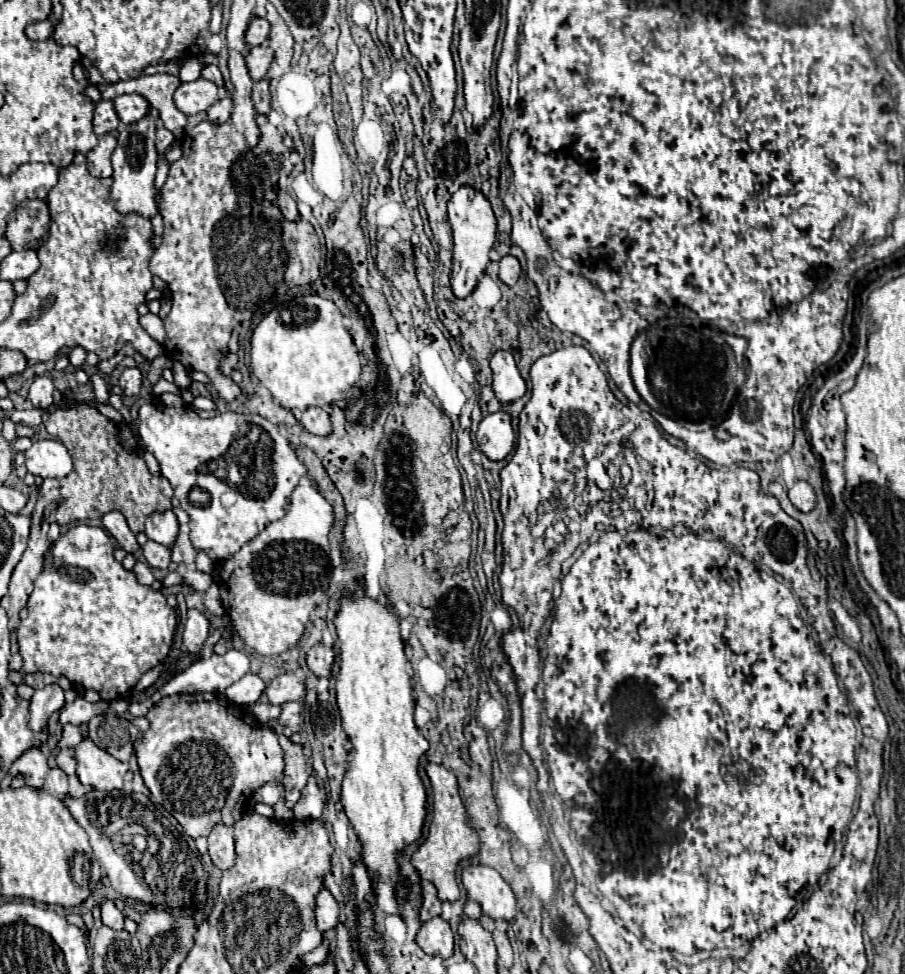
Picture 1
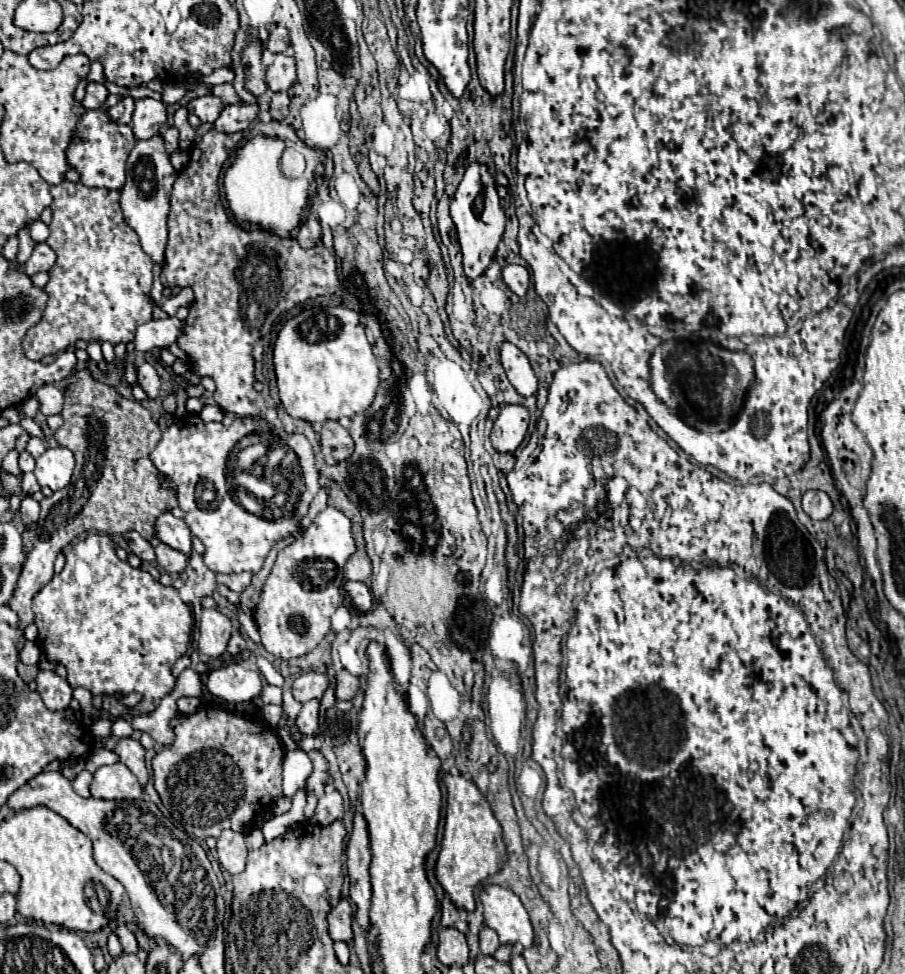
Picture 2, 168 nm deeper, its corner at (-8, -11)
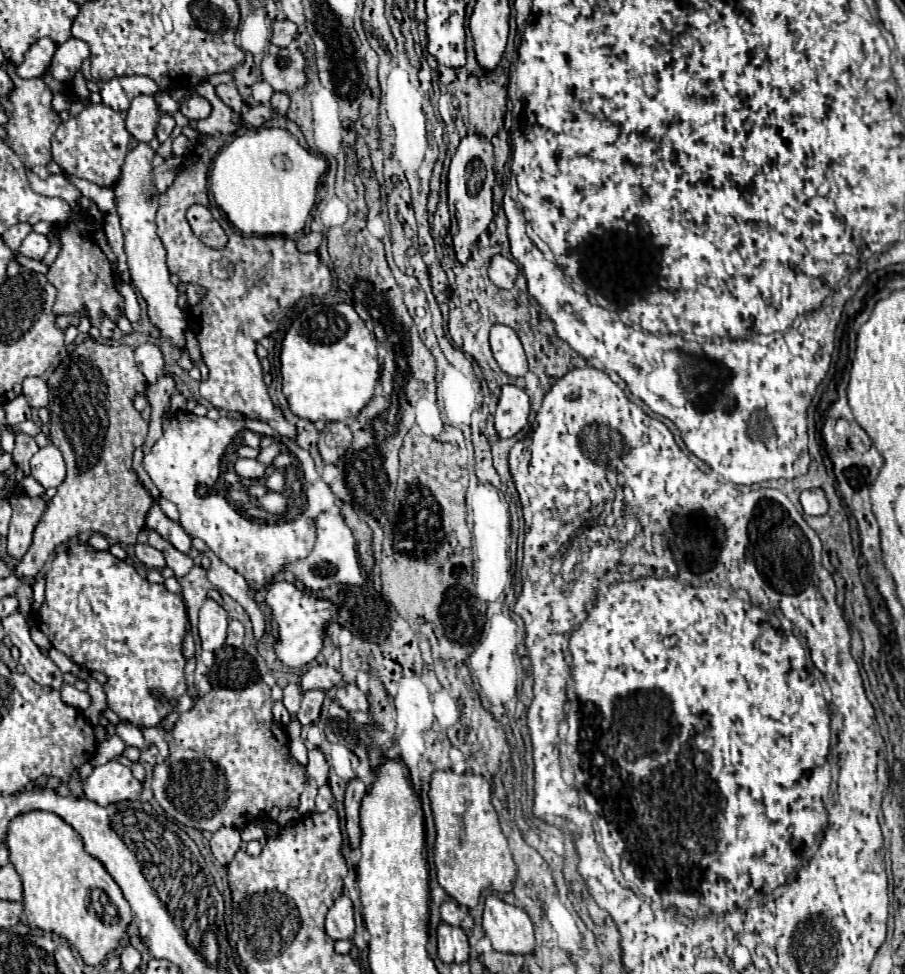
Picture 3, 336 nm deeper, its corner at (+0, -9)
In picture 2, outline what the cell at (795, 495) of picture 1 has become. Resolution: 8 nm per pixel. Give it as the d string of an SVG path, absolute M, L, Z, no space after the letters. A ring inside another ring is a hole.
M806 491L802 497L802 509L810 519L828 519L832 513L832 501L824 491Z

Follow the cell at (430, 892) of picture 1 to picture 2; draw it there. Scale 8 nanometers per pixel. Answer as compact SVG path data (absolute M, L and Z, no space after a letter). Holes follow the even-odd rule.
M444 897L444 901L442 901L442 919L440 919L440 925L442 925L442 927L454 927L458 921L460 921L460 919L458 919L458 909L454 907L454 903L452 903L448 897Z

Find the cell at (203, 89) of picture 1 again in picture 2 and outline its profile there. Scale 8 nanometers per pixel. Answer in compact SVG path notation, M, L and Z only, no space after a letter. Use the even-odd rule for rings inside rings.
M212 93L196 97L188 103L188 113L196 115L202 123L214 123L218 119L218 115L222 113L222 109L224 109L222 99L218 99Z

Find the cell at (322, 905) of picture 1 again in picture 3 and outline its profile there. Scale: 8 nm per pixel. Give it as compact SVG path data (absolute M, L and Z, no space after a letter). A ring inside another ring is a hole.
M342 895L334 901L326 917L326 933L332 939L352 939L354 937L354 907L352 901Z

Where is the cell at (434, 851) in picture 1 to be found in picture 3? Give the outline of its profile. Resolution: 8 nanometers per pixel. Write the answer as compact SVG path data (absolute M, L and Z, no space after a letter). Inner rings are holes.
M436 771L432 773L428 795L438 833L434 865L442 889L454 897L458 905L468 909L478 905L482 891L510 893L516 881L516 863L490 801L490 783L482 775L456 775L454 771Z

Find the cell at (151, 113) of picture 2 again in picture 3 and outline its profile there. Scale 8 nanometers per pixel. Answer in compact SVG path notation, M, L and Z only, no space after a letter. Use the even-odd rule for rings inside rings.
M138 95L128 113L126 113L126 129L140 141L150 143L156 137L158 125L158 105L150 95Z

